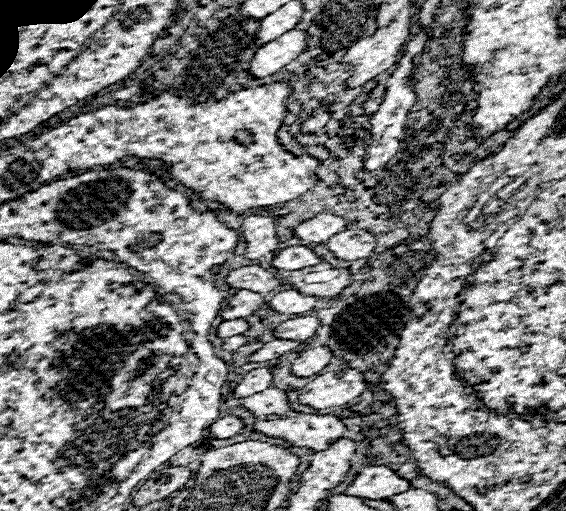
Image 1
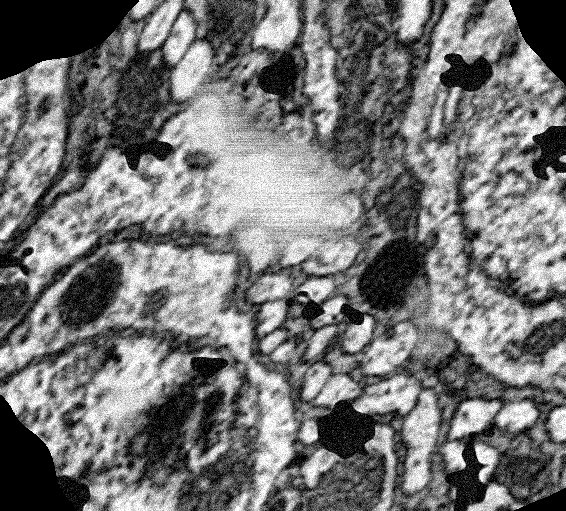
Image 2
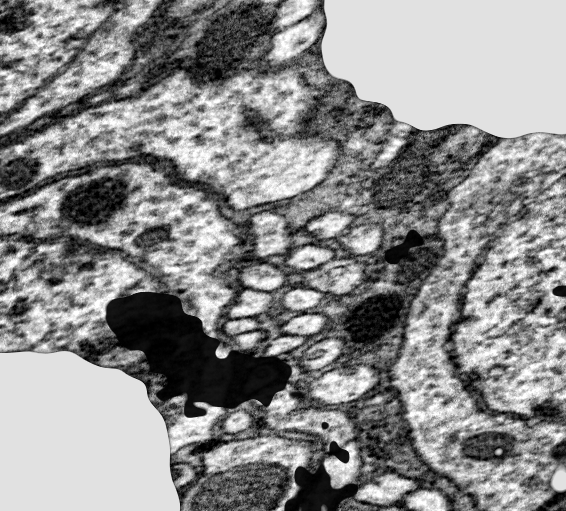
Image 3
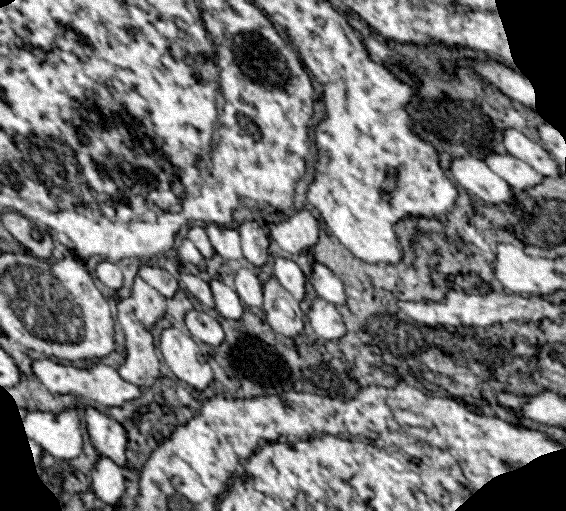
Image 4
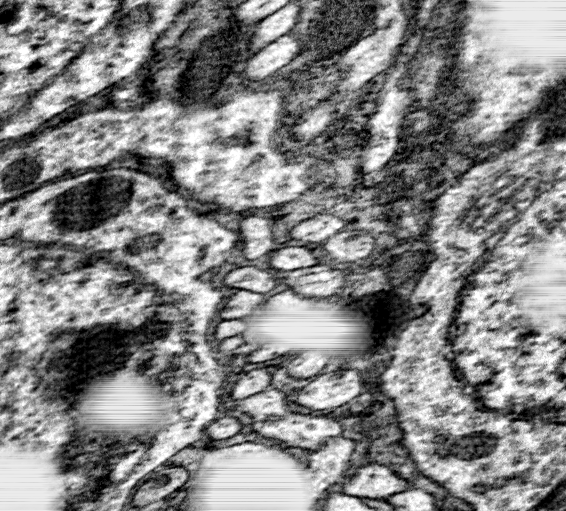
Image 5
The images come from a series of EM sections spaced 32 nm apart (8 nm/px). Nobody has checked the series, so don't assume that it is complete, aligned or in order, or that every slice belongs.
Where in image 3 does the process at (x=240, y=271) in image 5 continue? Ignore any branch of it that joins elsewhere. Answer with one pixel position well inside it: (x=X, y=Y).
(x=266, y=277)

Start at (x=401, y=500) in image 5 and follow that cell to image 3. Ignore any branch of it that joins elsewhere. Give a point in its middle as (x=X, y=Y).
(x=431, y=506)

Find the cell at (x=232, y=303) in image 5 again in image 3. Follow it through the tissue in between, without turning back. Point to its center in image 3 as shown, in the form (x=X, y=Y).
(x=251, y=304)

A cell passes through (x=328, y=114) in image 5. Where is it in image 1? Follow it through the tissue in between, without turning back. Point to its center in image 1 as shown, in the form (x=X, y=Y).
(x=320, y=118)

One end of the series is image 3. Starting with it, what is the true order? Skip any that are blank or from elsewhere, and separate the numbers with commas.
3, 4, 2, 1, 5

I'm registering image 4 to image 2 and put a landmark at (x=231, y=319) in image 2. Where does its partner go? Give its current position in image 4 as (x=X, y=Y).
(x=223, y=199)

